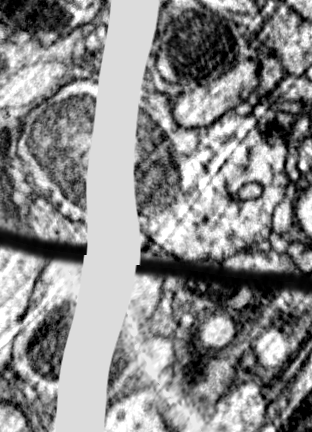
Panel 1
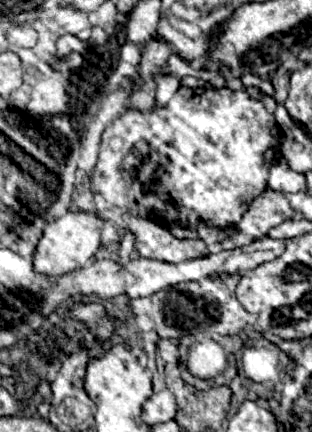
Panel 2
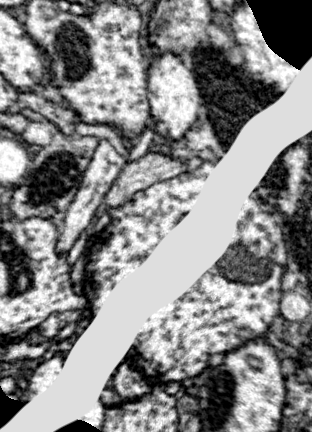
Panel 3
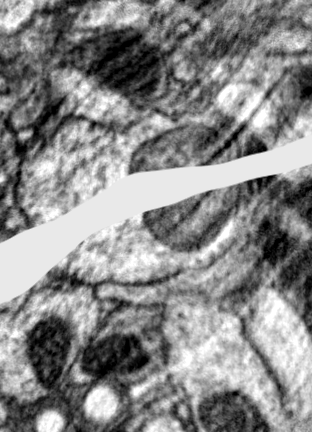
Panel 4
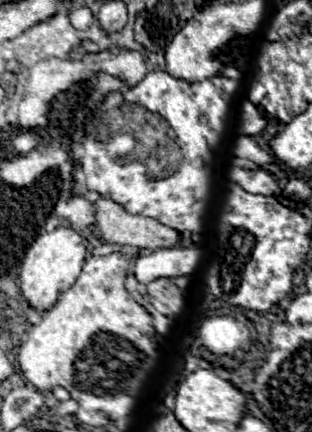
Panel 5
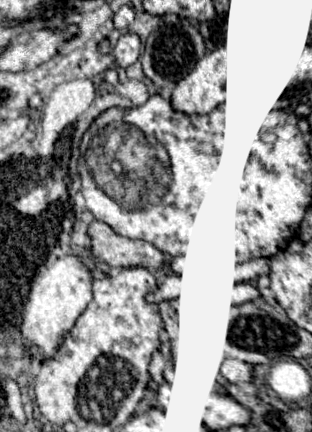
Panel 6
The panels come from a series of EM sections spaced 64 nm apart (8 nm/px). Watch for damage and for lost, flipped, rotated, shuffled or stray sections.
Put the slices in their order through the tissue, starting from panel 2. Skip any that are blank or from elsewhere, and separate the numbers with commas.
2, 3, 5, 6, 4, 1

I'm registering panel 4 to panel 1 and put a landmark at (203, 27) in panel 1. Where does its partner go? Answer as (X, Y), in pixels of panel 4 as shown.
(127, 48)

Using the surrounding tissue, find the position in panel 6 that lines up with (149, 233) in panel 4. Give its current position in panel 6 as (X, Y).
(167, 199)

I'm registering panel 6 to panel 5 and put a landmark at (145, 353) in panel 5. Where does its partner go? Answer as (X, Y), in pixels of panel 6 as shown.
(133, 376)

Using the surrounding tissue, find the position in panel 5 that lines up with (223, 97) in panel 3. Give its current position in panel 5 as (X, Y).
(24, 218)

